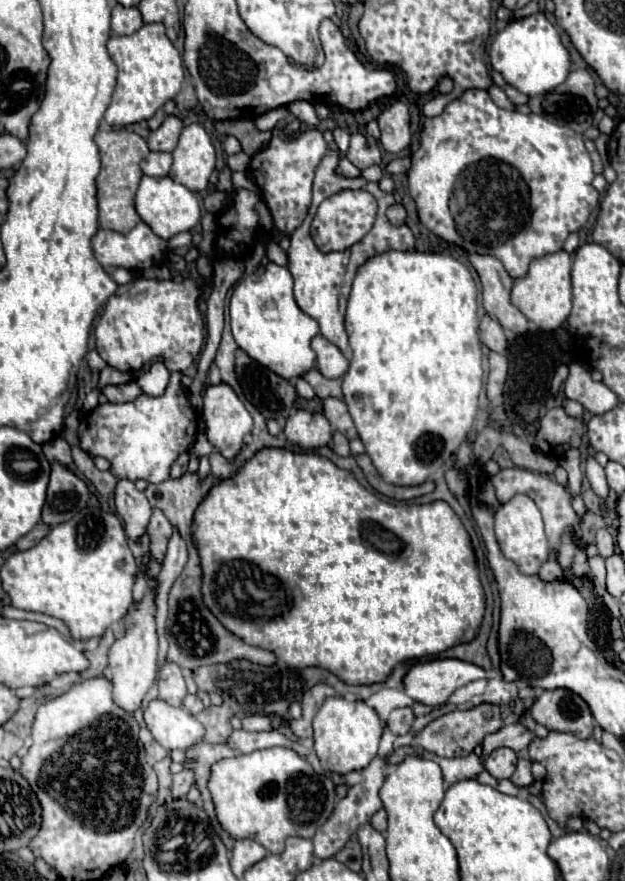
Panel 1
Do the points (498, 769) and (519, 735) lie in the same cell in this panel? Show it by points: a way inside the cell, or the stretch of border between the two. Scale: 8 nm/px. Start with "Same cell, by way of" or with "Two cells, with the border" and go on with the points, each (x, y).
Two cells, with the border (483, 758), (489, 756), (489, 754), (491, 754), (493, 750), (502, 747), (512, 748), (519, 756)

